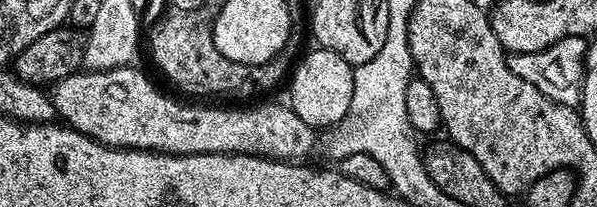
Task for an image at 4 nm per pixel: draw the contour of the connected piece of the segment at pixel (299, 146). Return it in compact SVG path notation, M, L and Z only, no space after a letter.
M133 65L111 70L87 70L64 76L49 91L54 113L65 125L116 150L153 150L155 154L256 154L259 158L302 160L316 146L315 127L304 124L289 105L254 106L251 110L217 110L214 106L185 106L161 94Z

